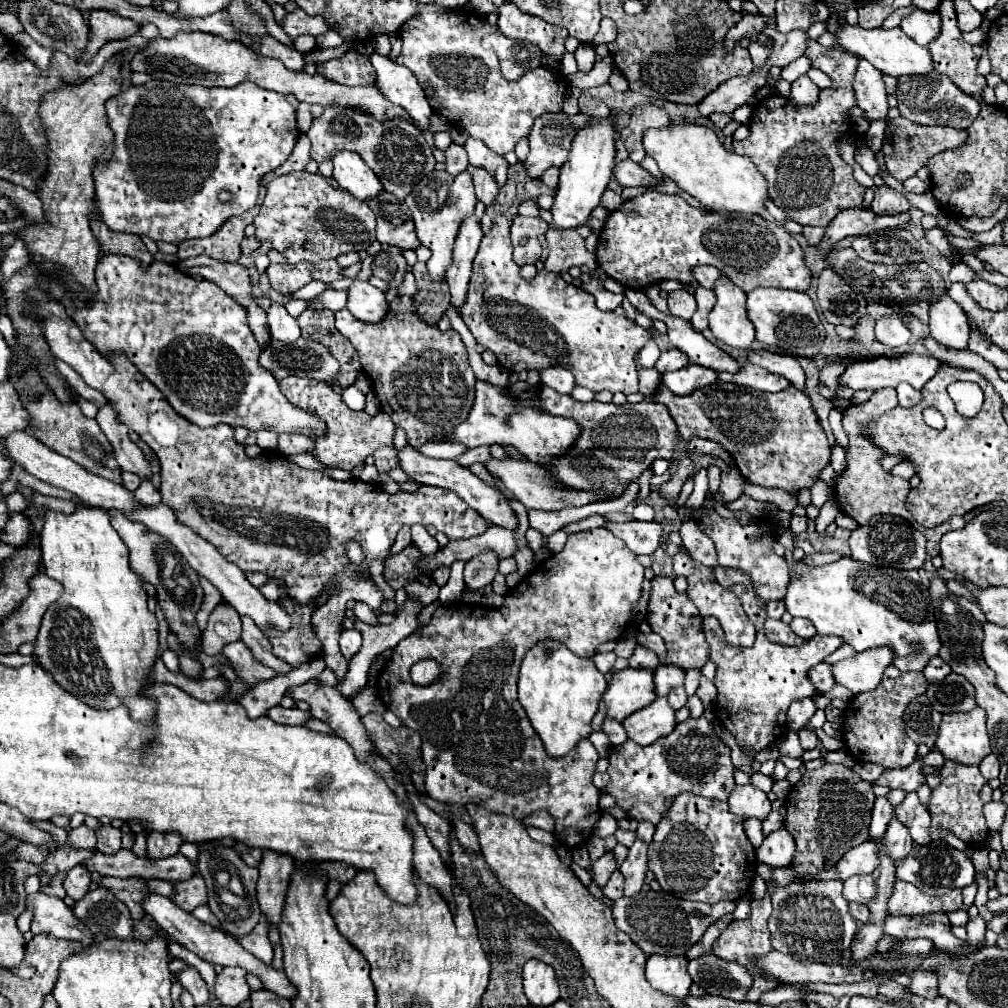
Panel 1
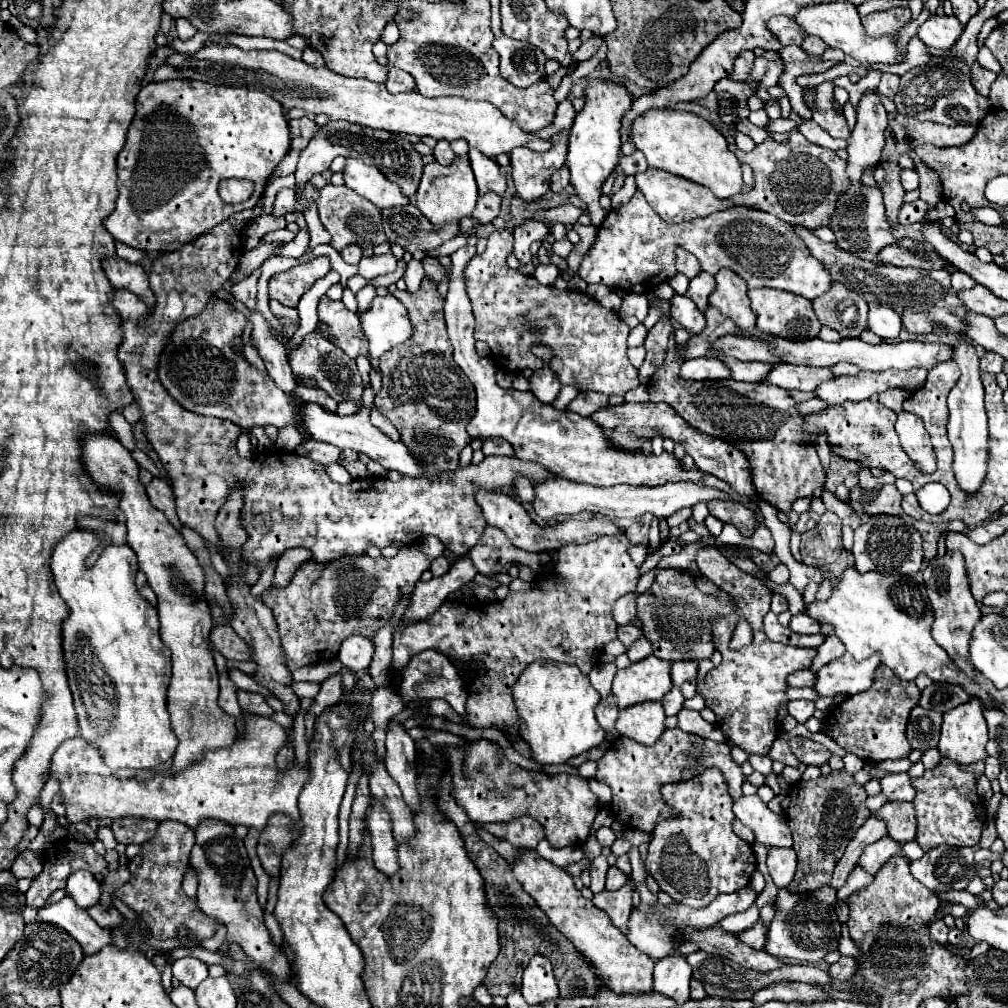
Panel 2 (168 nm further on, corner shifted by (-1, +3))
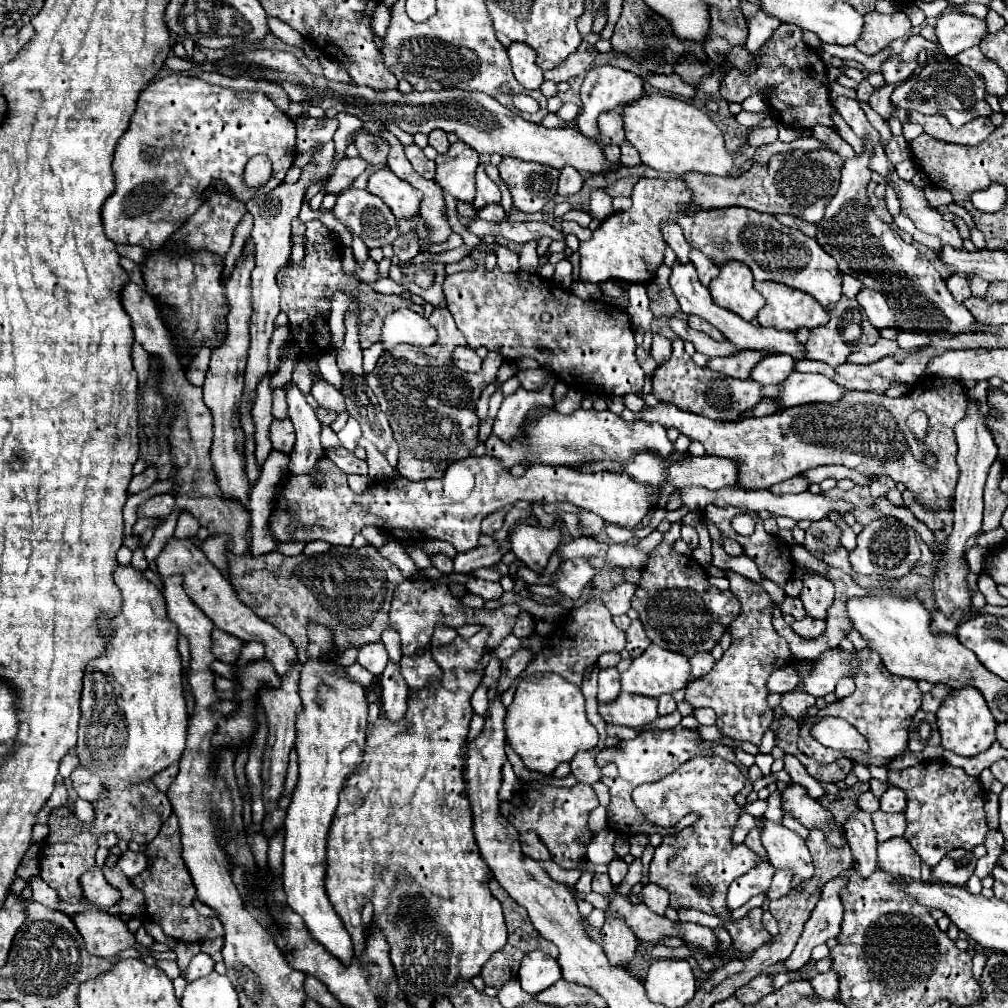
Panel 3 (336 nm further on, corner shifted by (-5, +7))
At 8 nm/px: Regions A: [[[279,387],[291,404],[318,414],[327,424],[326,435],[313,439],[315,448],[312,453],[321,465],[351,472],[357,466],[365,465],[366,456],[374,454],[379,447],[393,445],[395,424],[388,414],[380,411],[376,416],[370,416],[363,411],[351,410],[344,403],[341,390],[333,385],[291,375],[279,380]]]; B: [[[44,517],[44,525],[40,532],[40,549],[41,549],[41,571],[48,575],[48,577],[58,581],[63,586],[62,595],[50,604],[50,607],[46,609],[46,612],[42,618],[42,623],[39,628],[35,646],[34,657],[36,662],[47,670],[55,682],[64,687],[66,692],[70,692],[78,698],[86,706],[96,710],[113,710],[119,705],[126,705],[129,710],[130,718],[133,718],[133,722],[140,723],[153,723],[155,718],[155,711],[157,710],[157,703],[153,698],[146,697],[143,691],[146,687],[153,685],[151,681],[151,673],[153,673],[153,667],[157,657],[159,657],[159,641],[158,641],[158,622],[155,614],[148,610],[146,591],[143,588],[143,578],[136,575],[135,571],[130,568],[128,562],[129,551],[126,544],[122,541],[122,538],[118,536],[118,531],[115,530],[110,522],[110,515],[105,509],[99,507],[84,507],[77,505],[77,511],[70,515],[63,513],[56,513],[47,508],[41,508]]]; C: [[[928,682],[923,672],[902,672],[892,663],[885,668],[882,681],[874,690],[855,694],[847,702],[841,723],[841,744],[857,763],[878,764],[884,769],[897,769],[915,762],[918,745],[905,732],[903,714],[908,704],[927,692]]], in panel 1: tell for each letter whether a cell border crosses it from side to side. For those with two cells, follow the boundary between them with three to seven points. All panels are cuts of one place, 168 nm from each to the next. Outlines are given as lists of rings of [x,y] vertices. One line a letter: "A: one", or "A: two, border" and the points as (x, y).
A: one
B: one
C: one

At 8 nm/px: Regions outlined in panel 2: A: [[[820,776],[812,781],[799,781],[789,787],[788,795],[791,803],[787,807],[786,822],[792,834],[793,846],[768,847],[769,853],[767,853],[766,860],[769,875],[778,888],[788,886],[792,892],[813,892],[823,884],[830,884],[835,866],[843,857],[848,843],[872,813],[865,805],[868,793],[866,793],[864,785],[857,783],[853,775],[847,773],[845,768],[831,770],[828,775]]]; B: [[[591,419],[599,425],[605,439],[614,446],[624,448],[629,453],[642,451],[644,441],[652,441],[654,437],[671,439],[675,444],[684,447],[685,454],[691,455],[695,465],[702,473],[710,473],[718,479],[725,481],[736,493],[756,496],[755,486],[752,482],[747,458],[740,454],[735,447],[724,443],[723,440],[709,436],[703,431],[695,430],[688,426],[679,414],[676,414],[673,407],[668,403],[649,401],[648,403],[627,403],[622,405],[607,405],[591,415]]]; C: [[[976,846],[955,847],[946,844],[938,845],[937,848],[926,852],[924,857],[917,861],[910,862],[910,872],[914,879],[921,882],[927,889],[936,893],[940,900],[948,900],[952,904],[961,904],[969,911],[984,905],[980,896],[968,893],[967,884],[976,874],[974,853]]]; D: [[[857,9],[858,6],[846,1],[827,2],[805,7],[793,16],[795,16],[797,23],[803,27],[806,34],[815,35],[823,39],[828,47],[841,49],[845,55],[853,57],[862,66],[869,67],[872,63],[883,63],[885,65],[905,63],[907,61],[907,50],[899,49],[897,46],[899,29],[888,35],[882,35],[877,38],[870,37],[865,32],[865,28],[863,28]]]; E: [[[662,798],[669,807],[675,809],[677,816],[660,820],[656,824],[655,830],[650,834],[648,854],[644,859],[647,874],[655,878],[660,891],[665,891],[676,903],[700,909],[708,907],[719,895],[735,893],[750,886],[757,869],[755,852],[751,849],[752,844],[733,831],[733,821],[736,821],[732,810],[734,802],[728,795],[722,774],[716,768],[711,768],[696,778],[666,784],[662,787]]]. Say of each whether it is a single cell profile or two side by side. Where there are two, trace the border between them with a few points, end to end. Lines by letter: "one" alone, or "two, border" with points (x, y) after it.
A: two, border (793, 846), (796, 864), (794, 874), (788, 885)
B: one
C: two, border (964, 890), (950, 891), (936, 893)
D: one
E: one

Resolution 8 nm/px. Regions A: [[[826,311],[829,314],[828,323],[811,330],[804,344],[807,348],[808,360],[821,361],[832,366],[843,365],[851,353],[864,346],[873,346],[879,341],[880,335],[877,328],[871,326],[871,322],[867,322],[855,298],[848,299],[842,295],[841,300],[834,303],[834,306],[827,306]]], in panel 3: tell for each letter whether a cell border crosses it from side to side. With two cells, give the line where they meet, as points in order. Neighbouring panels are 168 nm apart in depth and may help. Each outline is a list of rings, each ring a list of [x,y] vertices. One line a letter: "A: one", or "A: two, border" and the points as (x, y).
A: one

